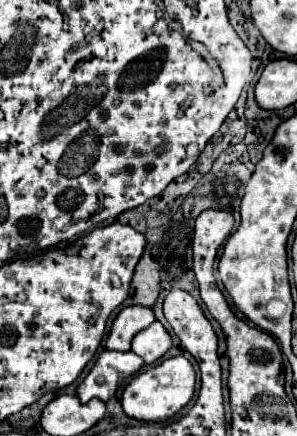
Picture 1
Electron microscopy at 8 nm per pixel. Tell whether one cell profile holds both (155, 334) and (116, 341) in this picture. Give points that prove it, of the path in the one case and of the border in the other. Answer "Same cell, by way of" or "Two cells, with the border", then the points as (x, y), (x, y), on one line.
Two cells, with the border (131, 351), (135, 334), (138, 334), (143, 328), (151, 326), (156, 320)

